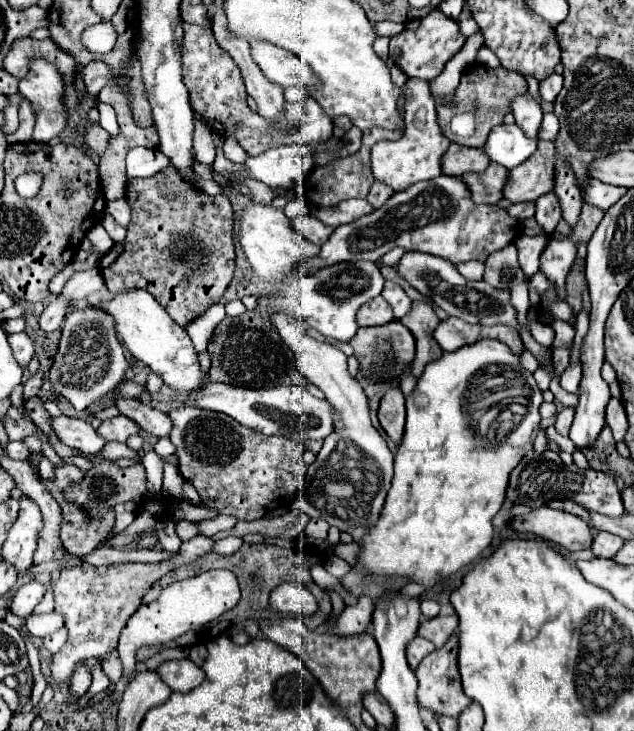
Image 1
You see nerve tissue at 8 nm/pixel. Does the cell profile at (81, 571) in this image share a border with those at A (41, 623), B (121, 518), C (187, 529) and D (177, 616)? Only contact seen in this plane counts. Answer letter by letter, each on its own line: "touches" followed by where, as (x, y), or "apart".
A: touches (61, 616)
B: apart
C: touches (191, 537)
D: touches (125, 623)

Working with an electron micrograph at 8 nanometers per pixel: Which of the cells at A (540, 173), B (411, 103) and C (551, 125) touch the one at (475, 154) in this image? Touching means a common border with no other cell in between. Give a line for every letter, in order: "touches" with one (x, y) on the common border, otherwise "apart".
A: apart
B: touches (442, 156)
C: apart

